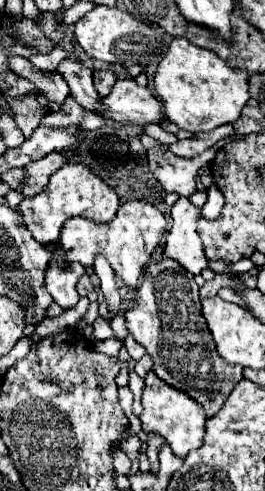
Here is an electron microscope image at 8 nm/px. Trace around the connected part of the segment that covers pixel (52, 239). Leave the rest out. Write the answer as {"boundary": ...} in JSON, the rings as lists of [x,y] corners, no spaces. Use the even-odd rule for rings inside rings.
{"boundary":[[[70,162],[70,164],[62,166],[56,174],[52,174],[50,182],[42,188],[40,194],[36,194],[32,198],[24,198],[22,208],[18,208],[18,210],[24,216],[24,224],[34,234],[34,238],[40,244],[48,246],[48,244],[58,242],[62,224],[68,218],[82,216],[96,224],[104,224],[116,216],[118,206],[120,206],[118,196],[106,182],[102,182],[98,176],[94,176],[86,166]]]}

